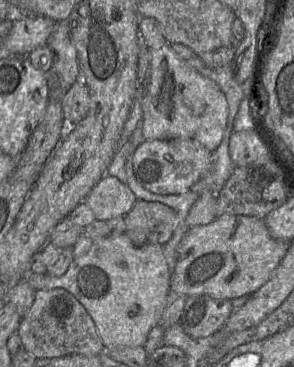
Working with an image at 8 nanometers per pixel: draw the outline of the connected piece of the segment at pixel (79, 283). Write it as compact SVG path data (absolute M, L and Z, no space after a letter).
M123 233L116 237L93 240L90 250L85 255L74 258L62 276L26 274L22 281L27 281L36 291L62 288L74 295L92 317L105 350L107 350L145 346L151 329L158 325L166 308L170 292L171 272L162 245L136 246Z

